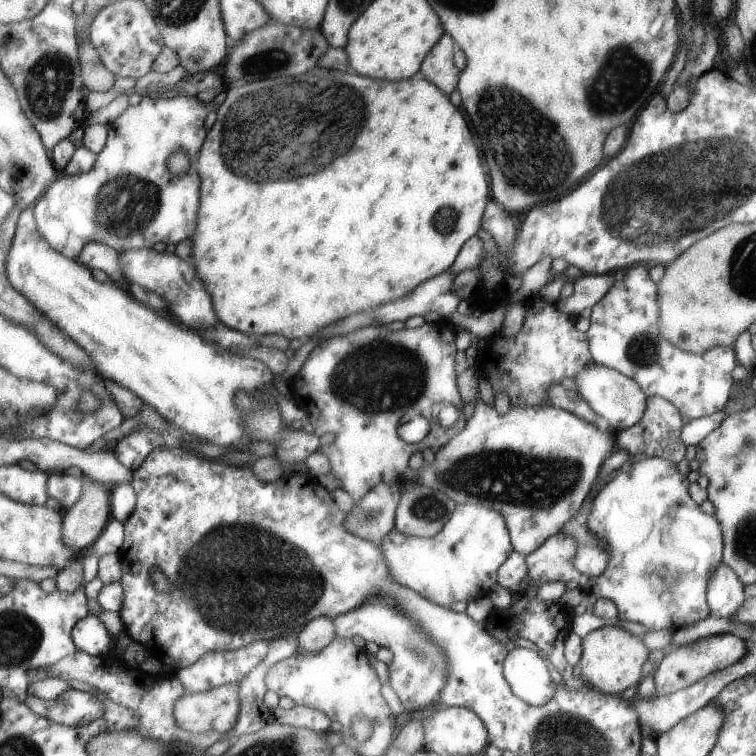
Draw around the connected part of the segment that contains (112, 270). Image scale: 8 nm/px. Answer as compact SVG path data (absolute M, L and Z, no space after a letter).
M89 240L86 241L86 244L83 244L78 259L82 261L86 268L94 270L98 268L98 270L102 270L110 276L112 280L118 281L128 288L130 284L123 278L121 264L118 264L119 254L117 250L107 244Z

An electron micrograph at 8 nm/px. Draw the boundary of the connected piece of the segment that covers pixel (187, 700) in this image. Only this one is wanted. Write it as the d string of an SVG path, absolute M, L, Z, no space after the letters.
M226 683L214 687L206 692L189 693L186 691L182 698L176 702L174 716L177 723L186 731L198 734L214 732L226 734L236 724L238 717L242 717L242 693L239 683Z

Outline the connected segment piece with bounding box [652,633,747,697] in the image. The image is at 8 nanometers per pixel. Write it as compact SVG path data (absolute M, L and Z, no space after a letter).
M718 633L702 637L675 649L668 649L660 665L652 673L655 680L656 692L659 697L672 695L673 692L692 687L694 683L710 675L714 671L737 663L746 654L747 644L740 635Z

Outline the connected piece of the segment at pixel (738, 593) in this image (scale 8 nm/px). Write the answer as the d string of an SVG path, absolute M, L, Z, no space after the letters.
M723 560L709 578L709 605L712 616L728 619L737 614L737 608L744 602L744 585L730 565Z

